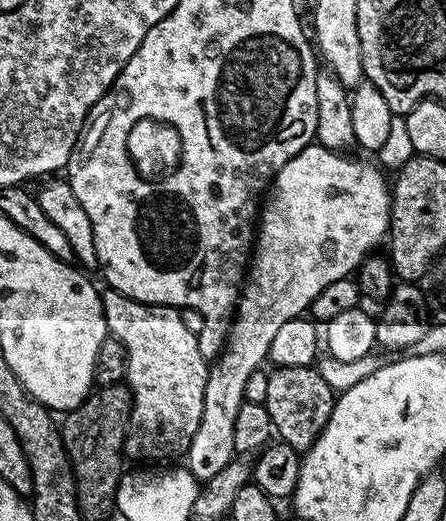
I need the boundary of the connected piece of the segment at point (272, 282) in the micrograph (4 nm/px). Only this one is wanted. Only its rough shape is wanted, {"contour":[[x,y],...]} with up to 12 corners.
{"contour":[[311,143],[273,179],[184,454],[235,457],[272,339],[390,232],[377,164]]}

